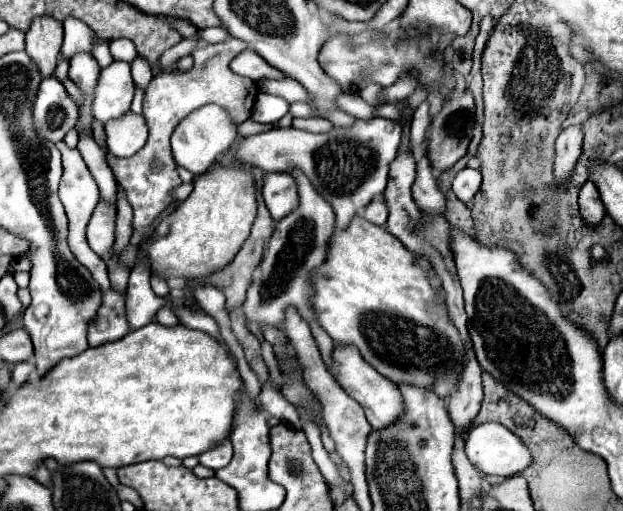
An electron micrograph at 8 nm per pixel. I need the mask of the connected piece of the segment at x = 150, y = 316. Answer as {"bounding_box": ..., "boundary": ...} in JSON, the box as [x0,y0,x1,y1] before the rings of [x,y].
{"bounding_box":[126,248,166,330],"boundary":[[[138,248],[140,254],[136,254],[136,264],[130,270],[130,280],[128,280],[128,298],[126,298],[126,314],[128,314],[128,324],[132,330],[138,330],[146,326],[148,322],[154,320],[156,312],[166,304],[164,298],[156,296],[150,288],[150,272],[146,272],[148,260],[142,260],[142,250]]]}

